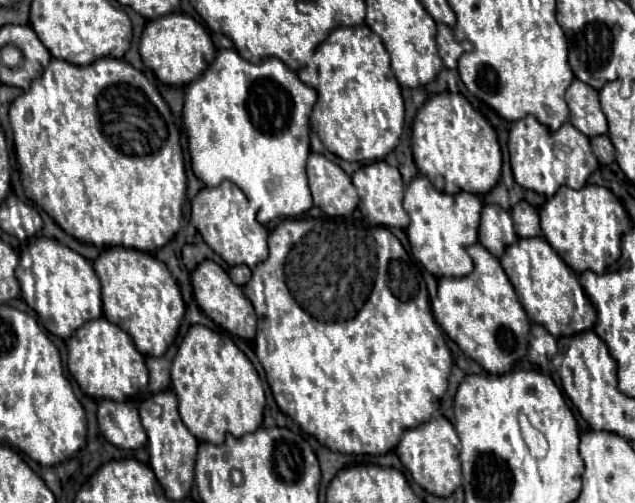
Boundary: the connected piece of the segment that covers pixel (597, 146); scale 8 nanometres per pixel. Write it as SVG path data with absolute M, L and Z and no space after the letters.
M596 135L590 139L592 143L592 149L594 149L594 155L598 157L598 161L602 165L608 165L614 161L614 145L612 141L608 139L608 135Z

